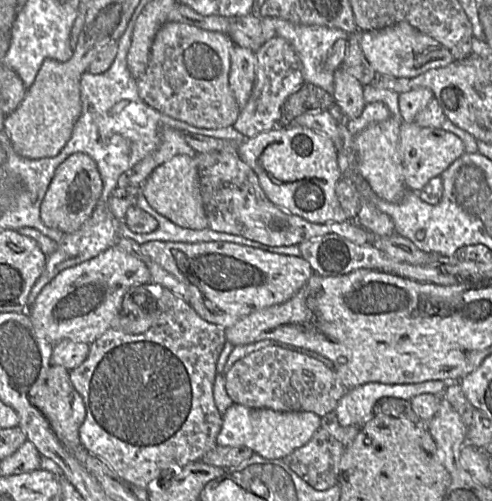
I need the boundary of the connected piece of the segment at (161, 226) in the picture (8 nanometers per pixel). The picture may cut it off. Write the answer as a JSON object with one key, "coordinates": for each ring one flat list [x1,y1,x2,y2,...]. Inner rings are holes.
{"coordinates":[[142,192,138,194,136,198,136,204,144,212,151,215,158,223,158,228,154,232,148,234,139,234,132,232,128,228,124,220,121,221,119,229,120,237,132,239,139,245,143,245,150,241,178,242,190,244,203,242,226,242,252,247,274,254,301,257,298,245,281,247,266,246,264,244,246,239,241,236,216,232,211,230,210,228,206,228,203,230,192,230,179,227,178,225,172,223,169,219,157,213,149,205]]}

